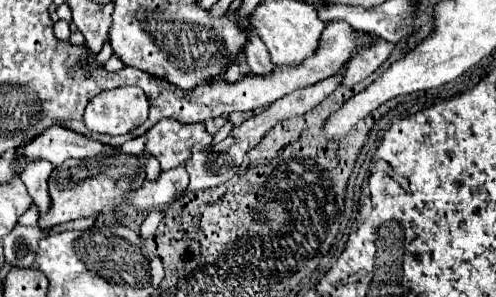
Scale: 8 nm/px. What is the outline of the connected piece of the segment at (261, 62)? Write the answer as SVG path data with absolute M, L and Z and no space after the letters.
M245 30L243 54L245 54L247 64L253 70L253 74L269 74L273 70L273 64L269 60L269 52L267 52L265 44L251 30Z

